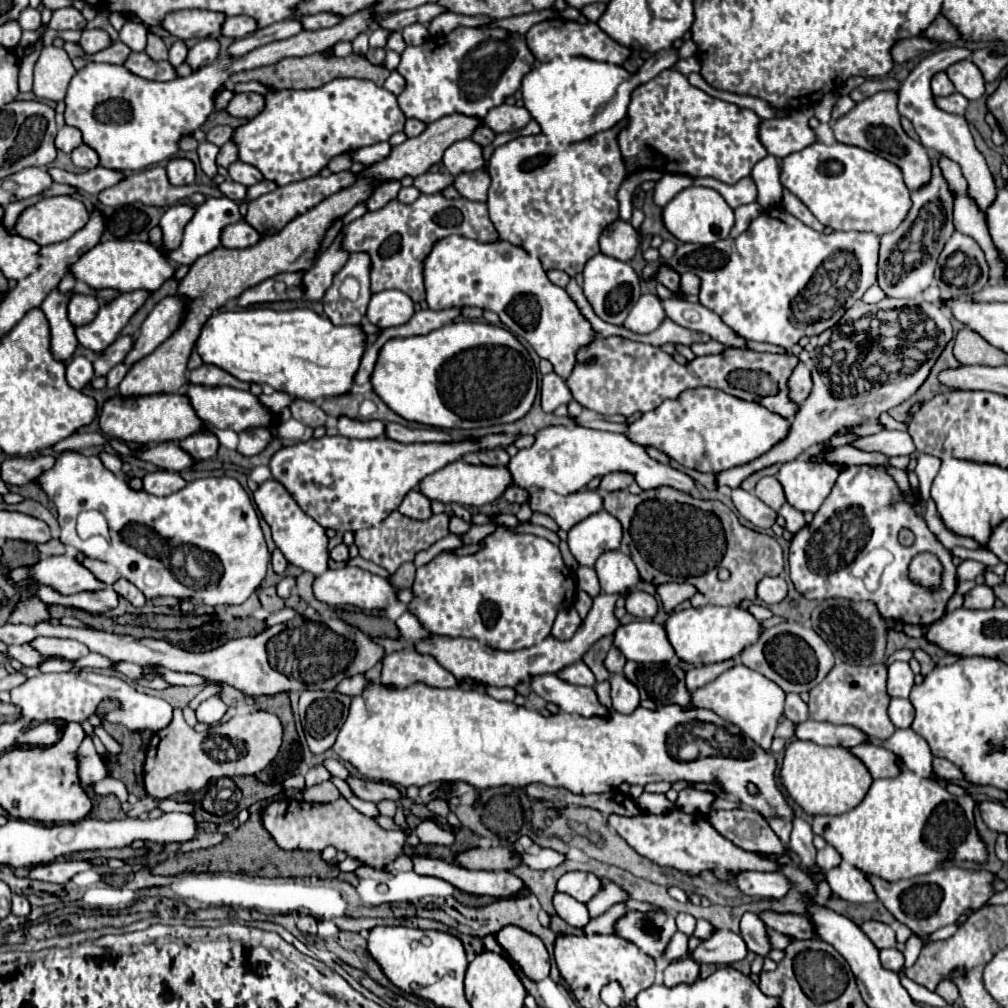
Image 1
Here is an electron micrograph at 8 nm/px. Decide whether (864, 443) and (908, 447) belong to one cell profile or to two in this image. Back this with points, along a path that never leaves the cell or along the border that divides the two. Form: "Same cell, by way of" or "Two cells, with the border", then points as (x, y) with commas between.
Same cell, by way of (886, 437)

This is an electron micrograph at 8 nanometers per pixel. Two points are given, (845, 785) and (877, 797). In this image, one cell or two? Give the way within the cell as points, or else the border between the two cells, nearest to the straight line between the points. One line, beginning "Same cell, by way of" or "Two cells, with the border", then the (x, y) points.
Two cells, with the border (811, 818), (819, 815), (843, 815), (843, 813), (851, 811), (851, 809), (854, 809), (863, 801), (874, 780)

